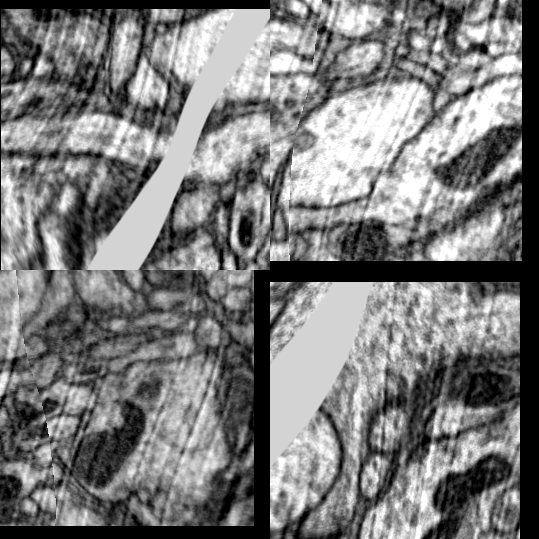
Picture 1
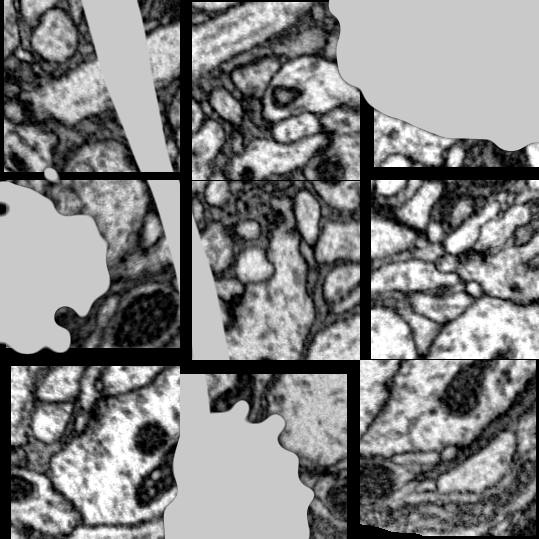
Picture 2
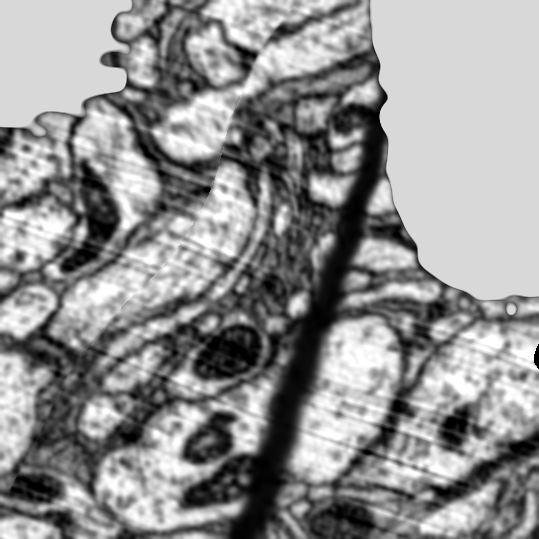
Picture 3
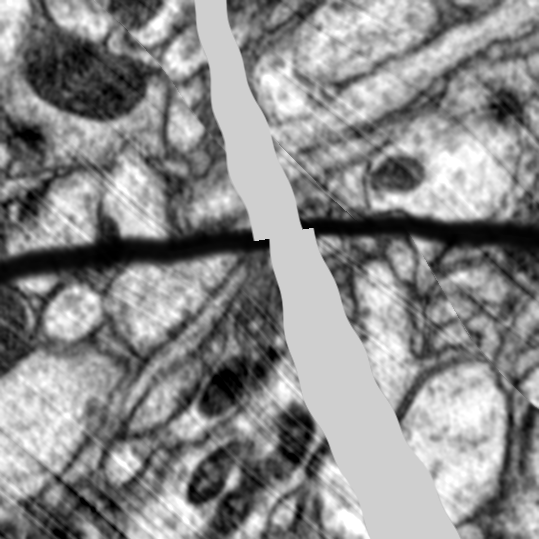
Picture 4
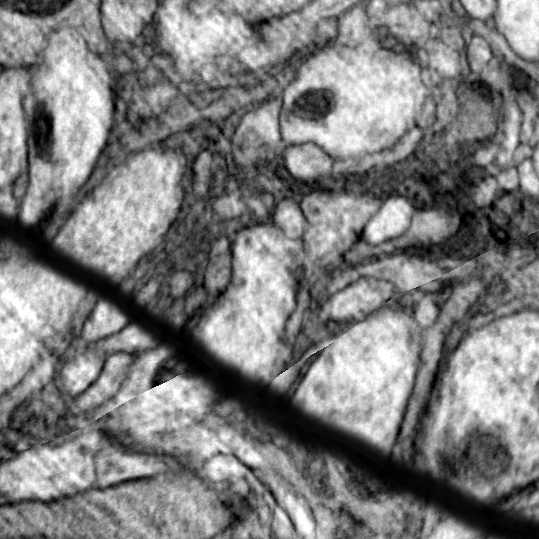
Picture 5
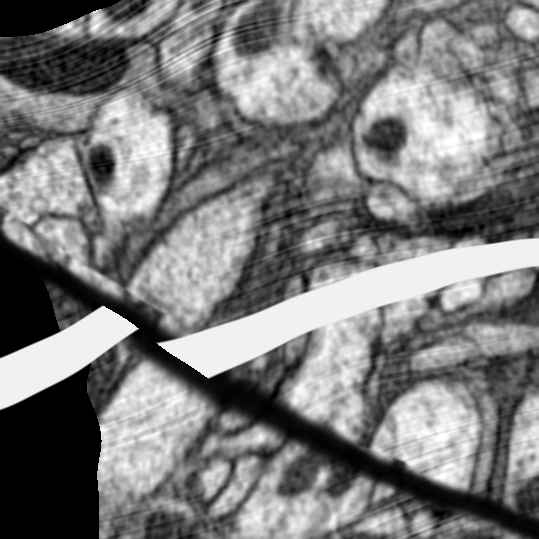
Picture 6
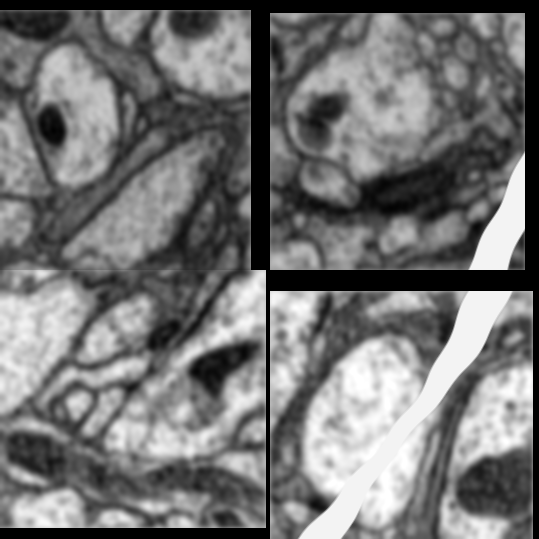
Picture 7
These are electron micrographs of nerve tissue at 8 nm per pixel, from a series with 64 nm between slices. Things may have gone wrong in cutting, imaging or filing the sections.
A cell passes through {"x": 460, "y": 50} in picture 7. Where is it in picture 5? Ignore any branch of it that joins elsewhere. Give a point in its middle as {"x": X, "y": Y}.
{"x": 452, "y": 36}

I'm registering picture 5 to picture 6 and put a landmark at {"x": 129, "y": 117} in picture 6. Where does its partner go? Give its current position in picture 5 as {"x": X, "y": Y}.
{"x": 73, "y": 56}

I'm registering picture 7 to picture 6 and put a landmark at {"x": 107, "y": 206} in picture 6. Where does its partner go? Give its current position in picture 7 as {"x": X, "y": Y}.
{"x": 61, "y": 182}

